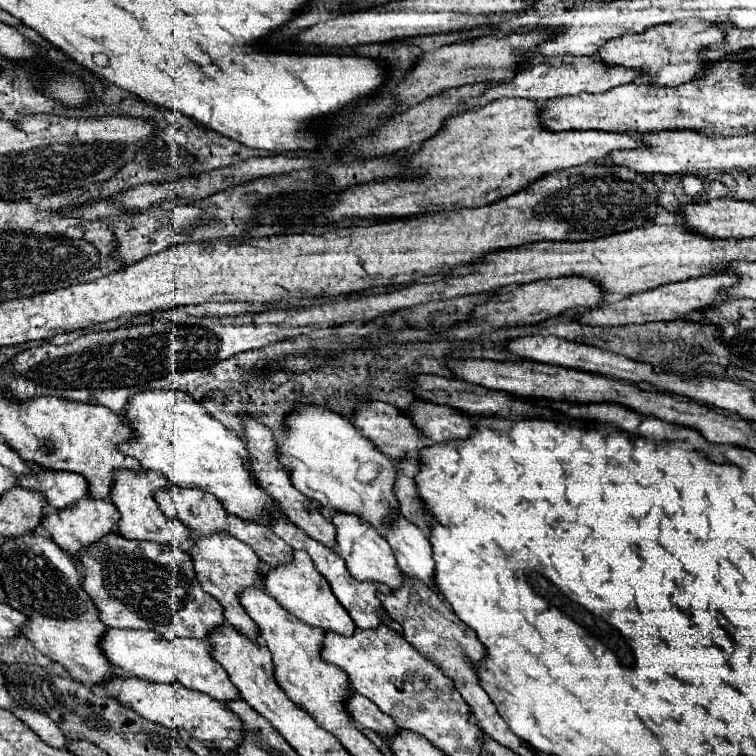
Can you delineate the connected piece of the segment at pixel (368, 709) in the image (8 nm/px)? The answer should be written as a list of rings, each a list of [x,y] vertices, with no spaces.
[[[359,693],[349,697],[347,711],[361,727],[373,729],[377,735],[381,735],[385,739],[391,739],[399,731],[399,727],[389,719],[389,715],[379,711],[379,707],[373,701],[369,701],[367,697],[363,697]]]

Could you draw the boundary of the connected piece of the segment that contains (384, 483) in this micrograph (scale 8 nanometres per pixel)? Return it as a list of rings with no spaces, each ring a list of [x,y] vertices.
[[[301,405],[285,419],[285,425],[287,431],[277,441],[277,449],[281,463],[291,469],[293,485],[317,505],[353,513],[387,537],[389,525],[385,525],[385,519],[399,513],[397,497],[393,497],[397,479],[395,461],[381,455],[347,419],[323,409],[323,405]]]

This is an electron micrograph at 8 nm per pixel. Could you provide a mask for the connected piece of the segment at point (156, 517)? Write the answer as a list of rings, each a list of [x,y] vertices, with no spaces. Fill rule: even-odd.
[[[117,471],[117,479],[111,491],[111,501],[117,505],[119,513],[121,513],[121,521],[119,521],[119,533],[123,537],[135,539],[135,541],[157,541],[161,545],[167,547],[177,547],[183,549],[187,555],[191,555],[191,545],[195,543],[191,529],[187,529],[181,521],[177,519],[169,519],[165,517],[165,513],[161,513],[161,507],[157,505],[153,493],[161,491],[169,487],[169,481],[165,481],[165,477],[161,477],[161,473],[153,473],[153,471],[143,471],[143,473],[129,473],[129,471]]]

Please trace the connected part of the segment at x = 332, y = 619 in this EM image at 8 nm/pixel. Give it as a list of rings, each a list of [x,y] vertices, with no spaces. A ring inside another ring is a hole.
[[[295,551],[293,563],[279,565],[273,571],[265,571],[263,585],[271,597],[275,597],[289,613],[293,613],[297,619],[305,621],[307,625],[315,625],[315,627],[321,627],[325,631],[341,633],[343,637],[353,635],[357,629],[357,625],[353,623],[353,619],[345,611],[345,607],[333,595],[325,577],[315,569],[313,561],[307,557],[305,551]]]

